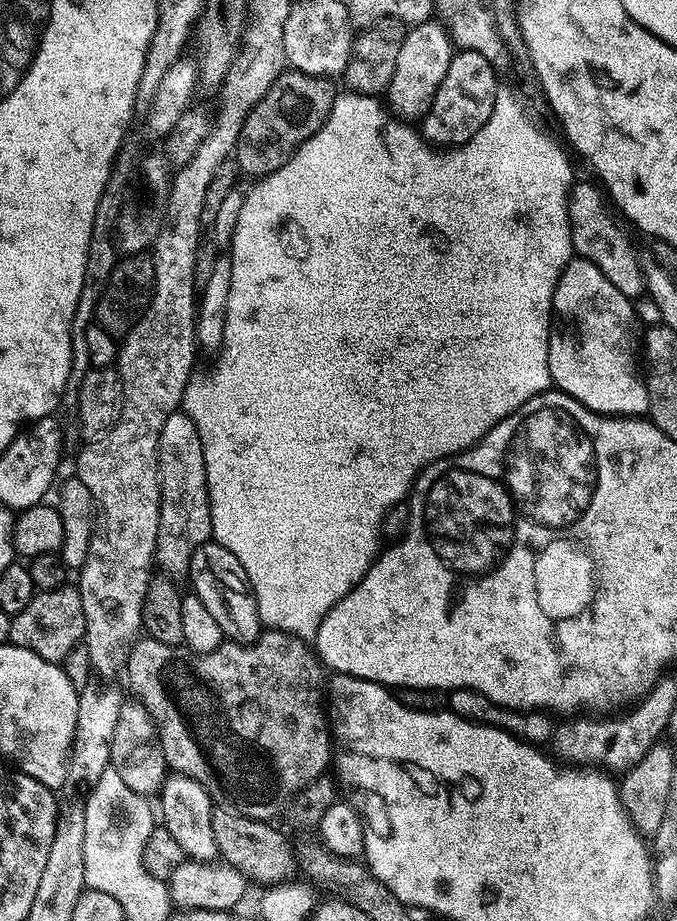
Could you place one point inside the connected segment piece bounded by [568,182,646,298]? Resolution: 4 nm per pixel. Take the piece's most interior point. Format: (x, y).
(596, 236)

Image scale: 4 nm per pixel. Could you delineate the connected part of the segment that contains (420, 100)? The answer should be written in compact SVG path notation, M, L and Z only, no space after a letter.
M429 22L409 27L404 33L398 66L394 66L394 78L390 78L386 93L386 104L392 115L404 122L415 121L415 116L416 119L423 118L430 110L434 94L438 94L442 78L446 78L446 70L450 70L453 55L454 45L440 23Z

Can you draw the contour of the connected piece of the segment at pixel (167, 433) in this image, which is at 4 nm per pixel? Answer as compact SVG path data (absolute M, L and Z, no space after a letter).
M182 410L170 414L170 418L166 418L165 424L162 425L162 434L158 442L158 470L160 471L160 517L158 518L158 542L156 543L154 564L159 571L160 568L164 571L161 573L167 574L169 577L187 577L194 554L203 544L212 540L212 523L210 522L210 502L208 501L208 483L206 482L206 458L202 458L202 438L198 438L198 426L194 426L194 422L190 422L190 418Z

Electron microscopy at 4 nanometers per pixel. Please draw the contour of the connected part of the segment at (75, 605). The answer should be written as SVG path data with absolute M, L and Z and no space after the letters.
M61 586L54 589L37 591L36 597L12 618L10 622L10 643L19 648L38 654L38 658L48 660L52 664L60 664L81 644L86 630L86 618L82 614L82 598L79 587Z

